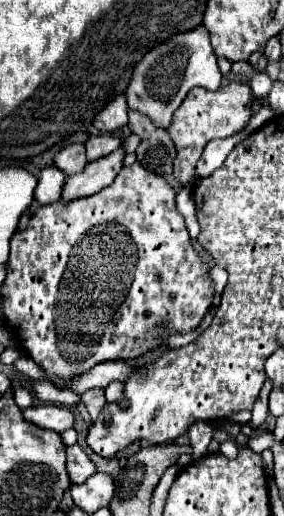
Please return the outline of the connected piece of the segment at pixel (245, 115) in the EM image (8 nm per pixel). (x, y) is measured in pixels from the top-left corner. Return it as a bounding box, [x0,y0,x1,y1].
[170,82,252,184]

